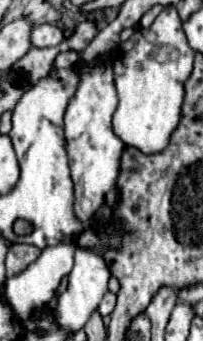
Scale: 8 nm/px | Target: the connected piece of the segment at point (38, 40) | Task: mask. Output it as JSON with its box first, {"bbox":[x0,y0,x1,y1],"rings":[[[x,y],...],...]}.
{"bbox":[31,24,63,48],"rings":[[[41,24],[31,28],[31,44],[35,48],[47,48],[47,46],[57,46],[63,40],[61,28],[55,24]]]}

